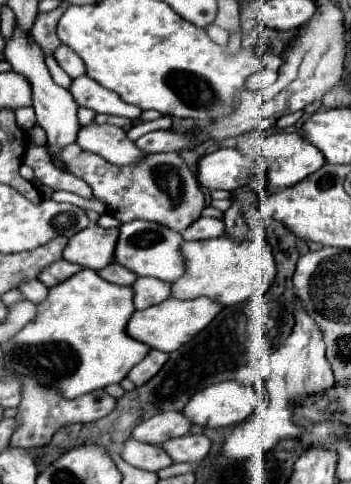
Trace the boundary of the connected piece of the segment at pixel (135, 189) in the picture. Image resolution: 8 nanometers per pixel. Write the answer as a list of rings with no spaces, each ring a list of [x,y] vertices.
[[[73,143],[59,151],[59,157],[67,163],[67,169],[75,177],[89,183],[93,195],[107,205],[107,213],[121,223],[147,219],[175,231],[183,231],[205,207],[199,183],[179,153],[151,153],[135,163],[135,167],[115,167],[95,153],[85,153],[77,143]]]

